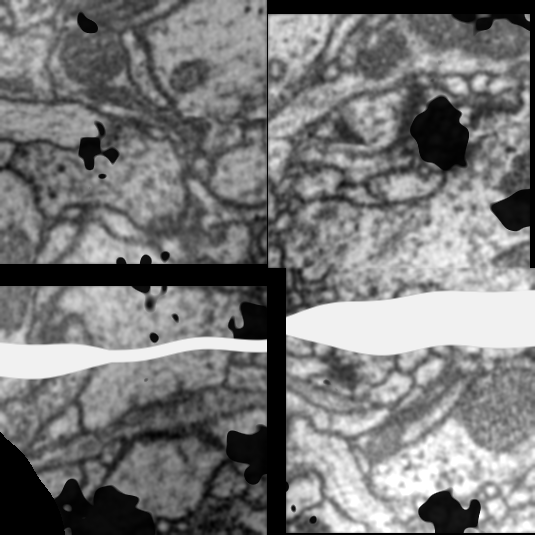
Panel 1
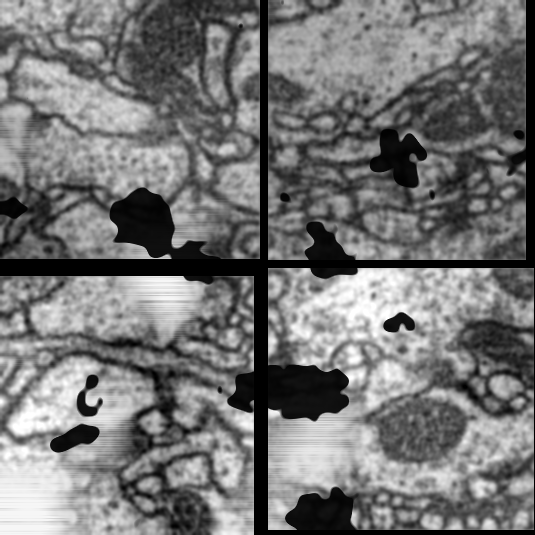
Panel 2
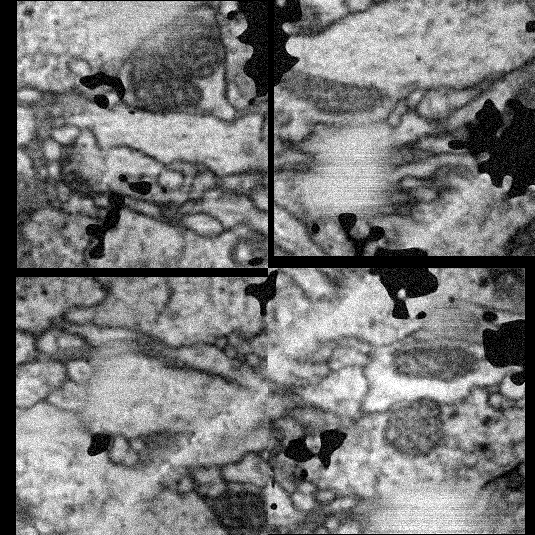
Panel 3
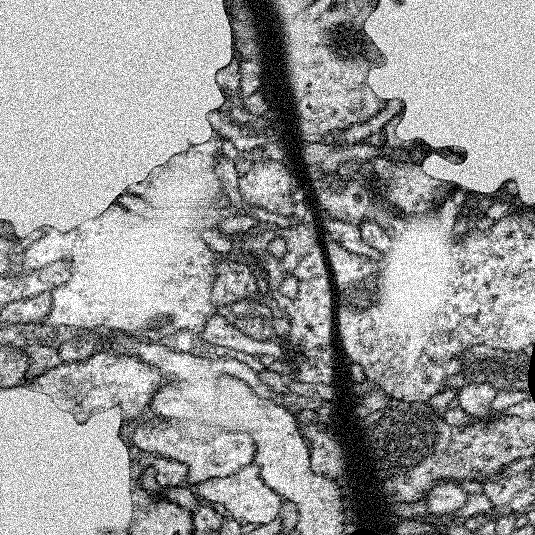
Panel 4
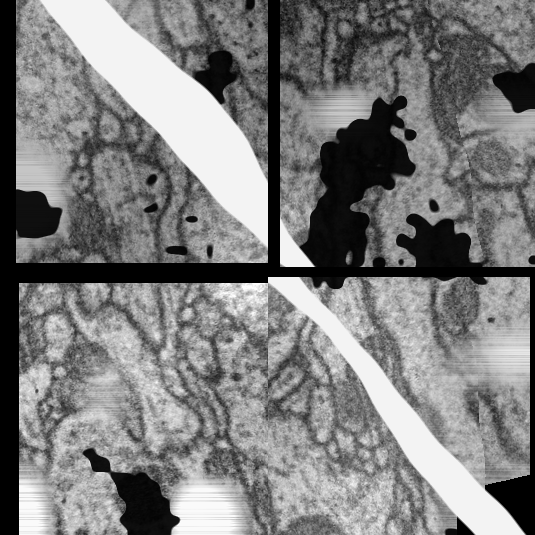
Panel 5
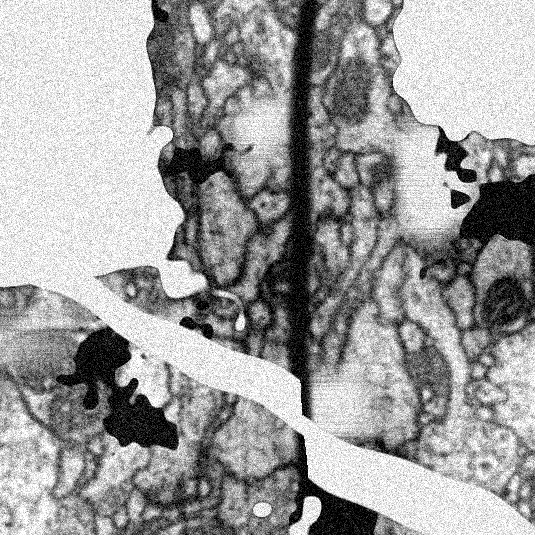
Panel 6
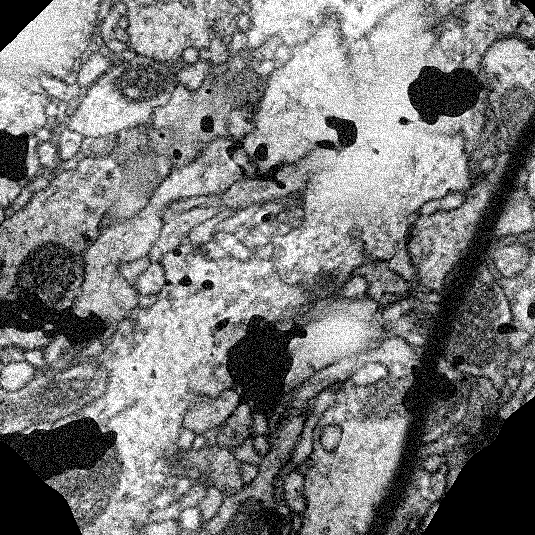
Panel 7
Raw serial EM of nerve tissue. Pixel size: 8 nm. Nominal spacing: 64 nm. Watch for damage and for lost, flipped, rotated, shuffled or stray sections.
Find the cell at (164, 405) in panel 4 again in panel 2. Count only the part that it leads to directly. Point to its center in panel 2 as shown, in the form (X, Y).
(155, 423)

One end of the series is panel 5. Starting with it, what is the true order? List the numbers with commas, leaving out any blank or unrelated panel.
5, 3, 6, 7, 2, 1, 4

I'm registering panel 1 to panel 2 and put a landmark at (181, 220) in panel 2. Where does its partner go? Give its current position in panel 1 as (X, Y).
(197, 242)

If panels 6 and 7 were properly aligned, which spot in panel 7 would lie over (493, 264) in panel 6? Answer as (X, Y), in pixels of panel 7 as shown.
(115, 118)

